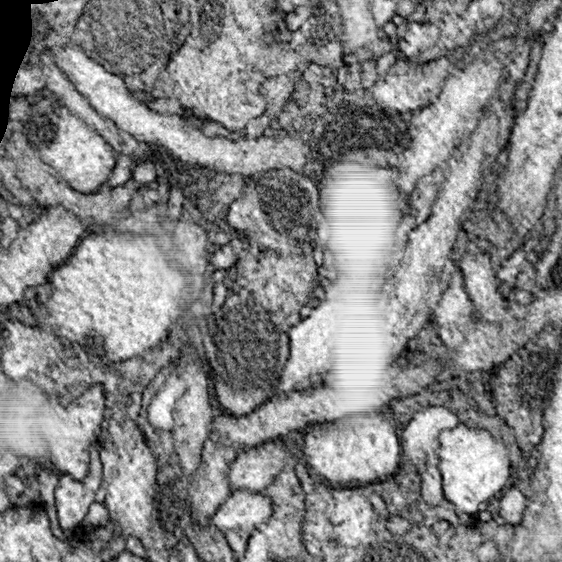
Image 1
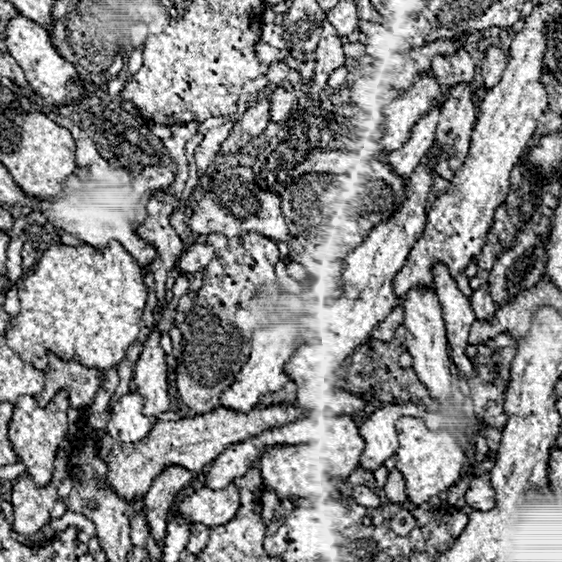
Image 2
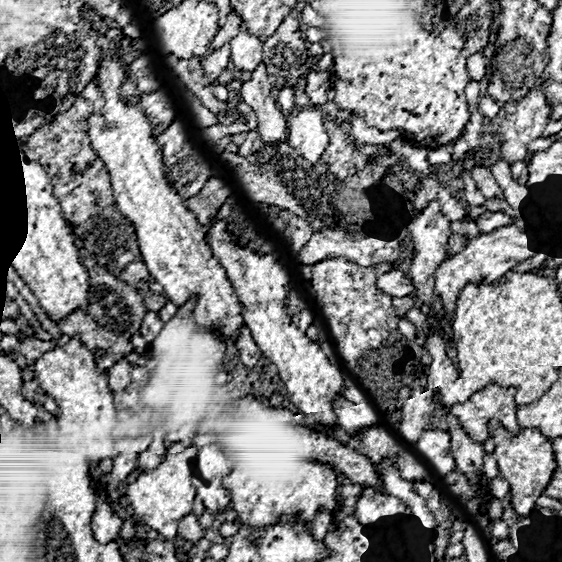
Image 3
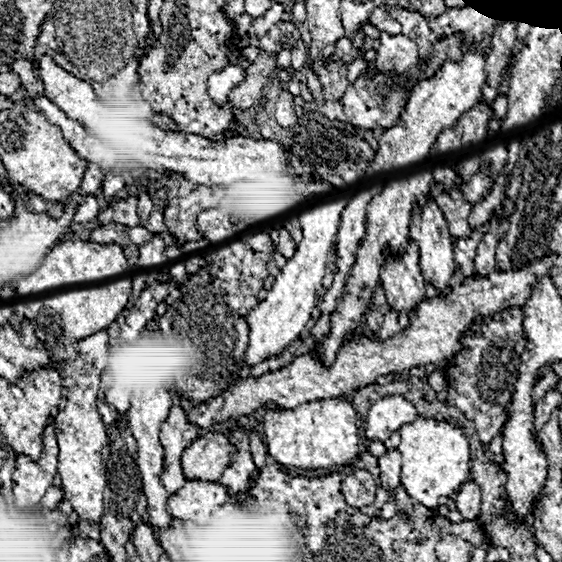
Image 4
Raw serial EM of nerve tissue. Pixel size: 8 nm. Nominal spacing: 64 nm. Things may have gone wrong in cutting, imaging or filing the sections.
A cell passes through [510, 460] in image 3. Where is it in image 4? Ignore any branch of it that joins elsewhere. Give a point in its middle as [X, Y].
[21, 412]

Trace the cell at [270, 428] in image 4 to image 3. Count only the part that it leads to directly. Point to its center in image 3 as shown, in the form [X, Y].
[266, 488]

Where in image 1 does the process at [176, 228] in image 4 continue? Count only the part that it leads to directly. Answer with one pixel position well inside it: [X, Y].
[225, 189]

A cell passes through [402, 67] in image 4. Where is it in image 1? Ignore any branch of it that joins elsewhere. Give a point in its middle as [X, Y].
[420, 35]

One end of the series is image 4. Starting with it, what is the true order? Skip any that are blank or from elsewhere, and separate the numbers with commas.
4, 1, 2, 3

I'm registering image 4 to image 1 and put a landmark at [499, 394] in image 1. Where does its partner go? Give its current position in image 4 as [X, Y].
[459, 385]

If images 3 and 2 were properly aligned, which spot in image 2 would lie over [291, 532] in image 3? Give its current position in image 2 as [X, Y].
[299, 520]

